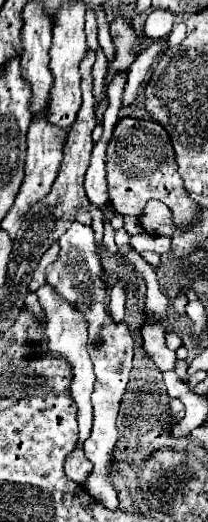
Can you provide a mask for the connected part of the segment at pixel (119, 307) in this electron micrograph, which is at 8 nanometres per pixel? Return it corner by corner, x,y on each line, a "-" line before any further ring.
120,279
110,291
110,315
114,321
124,319
124,303
126,303
126,283

